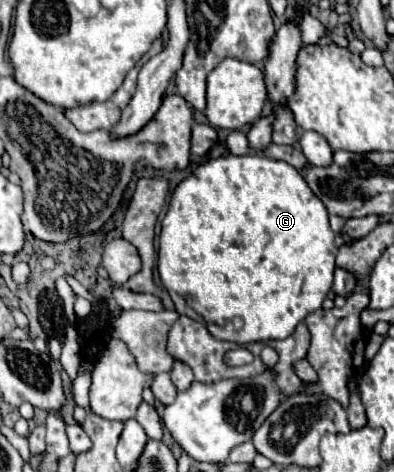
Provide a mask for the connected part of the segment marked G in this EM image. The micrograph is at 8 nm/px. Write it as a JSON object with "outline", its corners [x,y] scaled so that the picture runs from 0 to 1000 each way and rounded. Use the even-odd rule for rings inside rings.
{"outline":[[[637,324],[637,328],[566,328],[551,337],[530,337],[515,350],[500,350],[480,375],[470,375],[439,405],[429,422],[424,451],[409,468],[409,498],[404,498],[404,549],[398,549],[398,570],[404,587],[414,595],[414,608],[429,617],[444,655],[454,667],[475,667],[485,676],[505,676],[520,684],[556,718],[596,725],[607,731],[647,727],[647,722],[683,722],[683,718],[723,718],[739,710],[739,701],[764,684],[784,663],[815,655],[820,633],[830,629],[840,604],[845,604],[845,574],[850,574],[850,494],[835,481],[835,460],[830,443],[815,430],[815,422],[784,400],[779,383],[769,371],[744,358],[723,341],[683,337],[662,324]]]}

